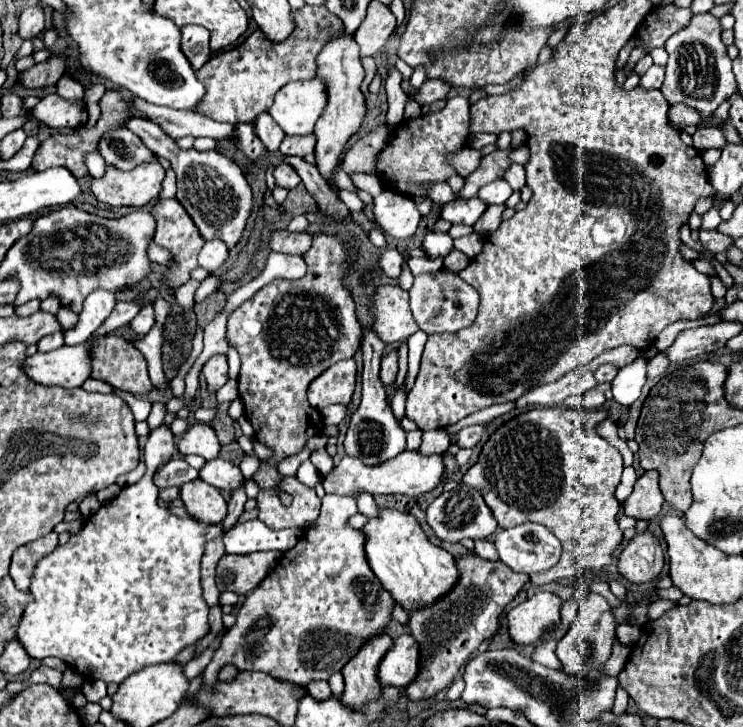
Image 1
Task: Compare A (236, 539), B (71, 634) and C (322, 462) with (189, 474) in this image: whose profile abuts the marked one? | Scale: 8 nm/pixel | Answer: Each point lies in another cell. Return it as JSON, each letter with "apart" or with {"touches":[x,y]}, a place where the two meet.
{"A":"apart","B":{"touches":[156,470]},"C":"apart"}

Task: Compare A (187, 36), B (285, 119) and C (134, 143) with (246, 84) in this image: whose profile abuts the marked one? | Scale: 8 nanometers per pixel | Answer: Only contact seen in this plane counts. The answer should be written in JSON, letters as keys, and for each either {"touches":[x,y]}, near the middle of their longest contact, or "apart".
{"A":{"touches":[204,64]},"B":{"touches":[286,84]},"C":"apart"}

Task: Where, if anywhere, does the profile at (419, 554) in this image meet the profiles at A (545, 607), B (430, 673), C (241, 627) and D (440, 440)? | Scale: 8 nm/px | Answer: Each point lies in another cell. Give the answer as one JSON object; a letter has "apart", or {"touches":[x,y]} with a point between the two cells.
{"A":"apart","B":{"touches":[445,594]},"C":{"touches":[372,569]},"D":"apart"}

